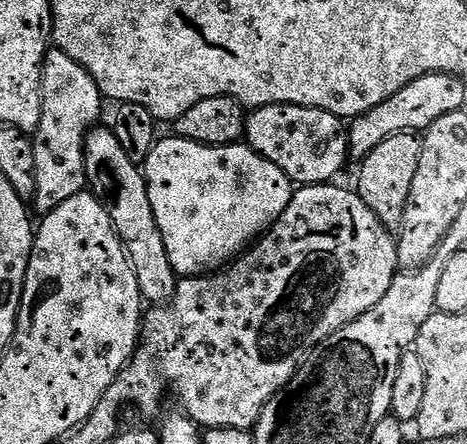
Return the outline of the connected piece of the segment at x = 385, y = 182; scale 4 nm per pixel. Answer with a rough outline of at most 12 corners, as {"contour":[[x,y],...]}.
{"contour":[[421,138],[380,141],[361,160],[358,196],[386,227],[402,223]]}

